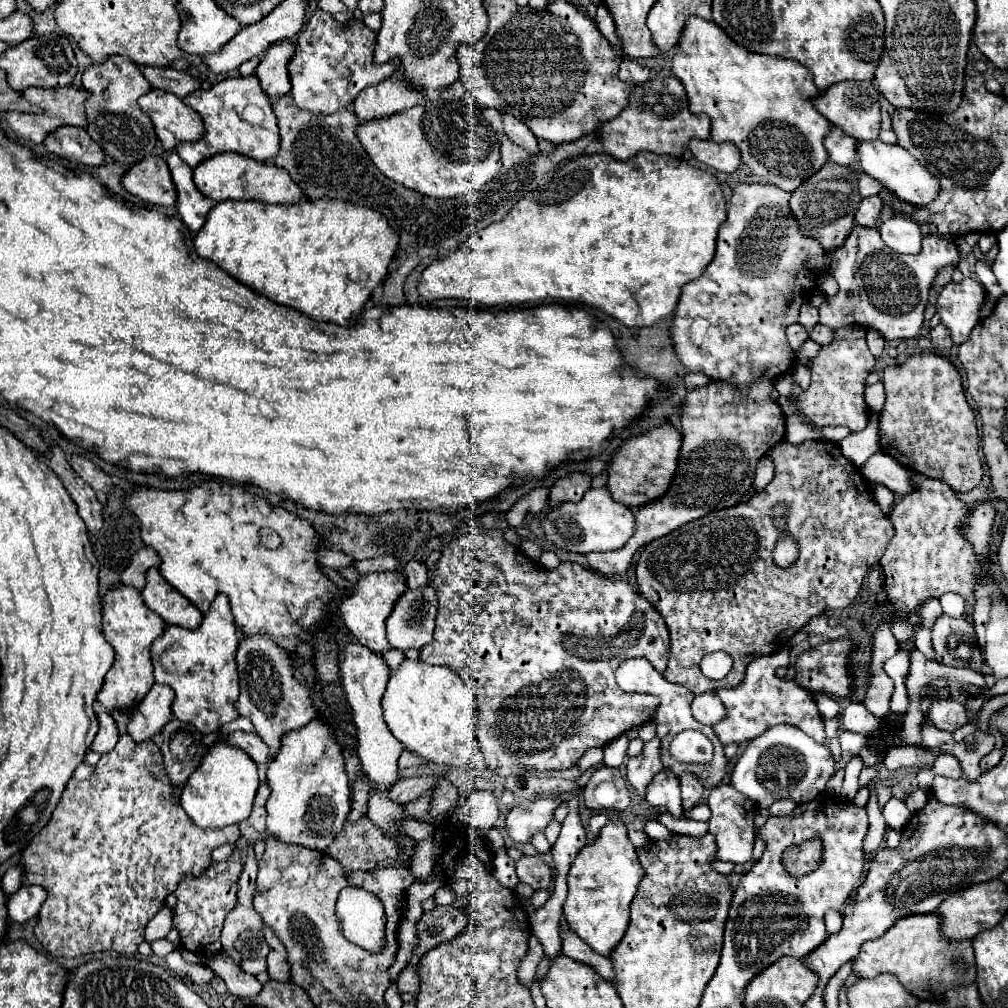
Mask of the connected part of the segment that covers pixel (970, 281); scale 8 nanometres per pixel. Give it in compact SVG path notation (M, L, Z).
M965 278L961 284L947 284L937 300L937 314L941 322L951 330L955 346L963 344L975 324L979 322L979 310L985 302L985 288L975 278Z

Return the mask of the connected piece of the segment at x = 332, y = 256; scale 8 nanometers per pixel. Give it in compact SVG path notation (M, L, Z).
M303 198L297 204L271 206L263 202L219 202L211 208L205 226L193 240L195 252L215 262L237 282L253 288L275 304L295 308L317 322L335 322L339 326L355 326L359 312L373 288L383 282L397 250L399 236L391 232L385 216L373 208L355 206L343 200L321 198L317 202Z

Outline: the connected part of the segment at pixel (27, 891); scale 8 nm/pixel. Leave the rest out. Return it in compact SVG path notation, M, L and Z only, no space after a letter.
M39 886L19 888L15 894L7 898L7 914L13 922L23 924L39 914L43 900L45 900L45 892Z

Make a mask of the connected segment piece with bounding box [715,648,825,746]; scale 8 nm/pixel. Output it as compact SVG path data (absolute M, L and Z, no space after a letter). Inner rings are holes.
M783 648L777 654L763 656L759 660L753 660L747 666L745 682L739 684L739 688L719 688L717 694L721 702L727 708L727 720L719 722L715 726L717 738L727 746L731 742L741 744L747 740L753 740L761 736L765 730L777 726L777 724L791 724L801 728L805 734L809 734L817 742L825 742L825 730L823 730L823 718L817 710L813 692L799 686L795 680L785 680L775 676L775 668L781 664L789 664L789 652Z

